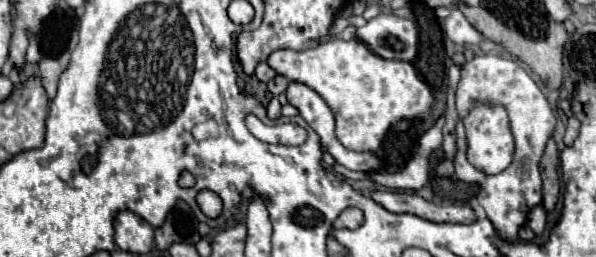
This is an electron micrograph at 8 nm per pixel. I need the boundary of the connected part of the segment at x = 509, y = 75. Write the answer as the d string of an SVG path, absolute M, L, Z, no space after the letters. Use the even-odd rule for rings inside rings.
M479 54L473 60L461 66L461 80L455 94L455 106L459 114L459 122L455 126L457 132L457 154L455 154L455 176L459 180L475 178L479 184L477 200L485 208L487 218L493 222L497 232L509 240L517 240L519 228L527 222L529 210L533 210L541 202L541 176L539 176L539 160L543 156L545 144L555 128L555 114L545 100L539 86L531 80L531 76L513 60L499 54ZM481 104L501 104L505 106L511 122L511 132L515 138L515 154L513 162L499 174L489 176L473 168L465 158L465 134L463 134L463 118L469 114L473 106Z

